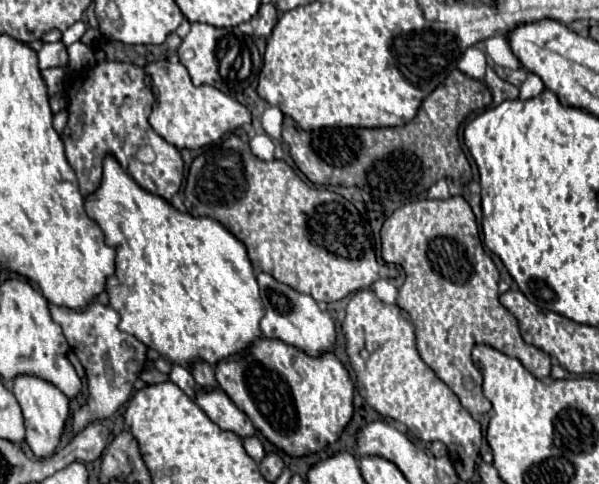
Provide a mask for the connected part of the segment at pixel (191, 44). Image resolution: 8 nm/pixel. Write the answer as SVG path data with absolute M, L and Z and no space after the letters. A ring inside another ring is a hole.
M194 24L194 28L196 30L190 30L178 48L180 62L190 72L194 86L210 84L224 94L230 94L228 84L218 74L218 60L214 54L218 40L226 36L226 30L218 30L208 24Z

